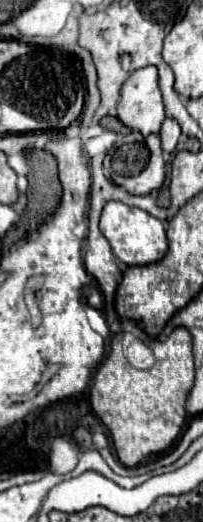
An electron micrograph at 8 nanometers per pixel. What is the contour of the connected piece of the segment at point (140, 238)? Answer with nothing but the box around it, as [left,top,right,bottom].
[100,200,168,266]

